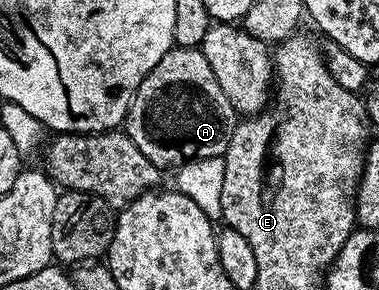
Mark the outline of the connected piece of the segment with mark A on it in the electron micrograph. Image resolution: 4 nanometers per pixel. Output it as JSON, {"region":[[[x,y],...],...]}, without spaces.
{"region":[[[172,47],[141,79],[141,87],[131,100],[125,118],[125,132],[127,138],[149,159],[149,163],[156,165],[160,171],[171,171],[185,164],[187,161],[222,157],[229,147],[229,139],[233,135],[237,124],[237,114],[233,103],[225,99],[225,91],[221,91],[221,83],[217,83],[217,75],[213,75],[213,67],[209,67],[209,59],[205,59],[202,48],[180,49]]]}

